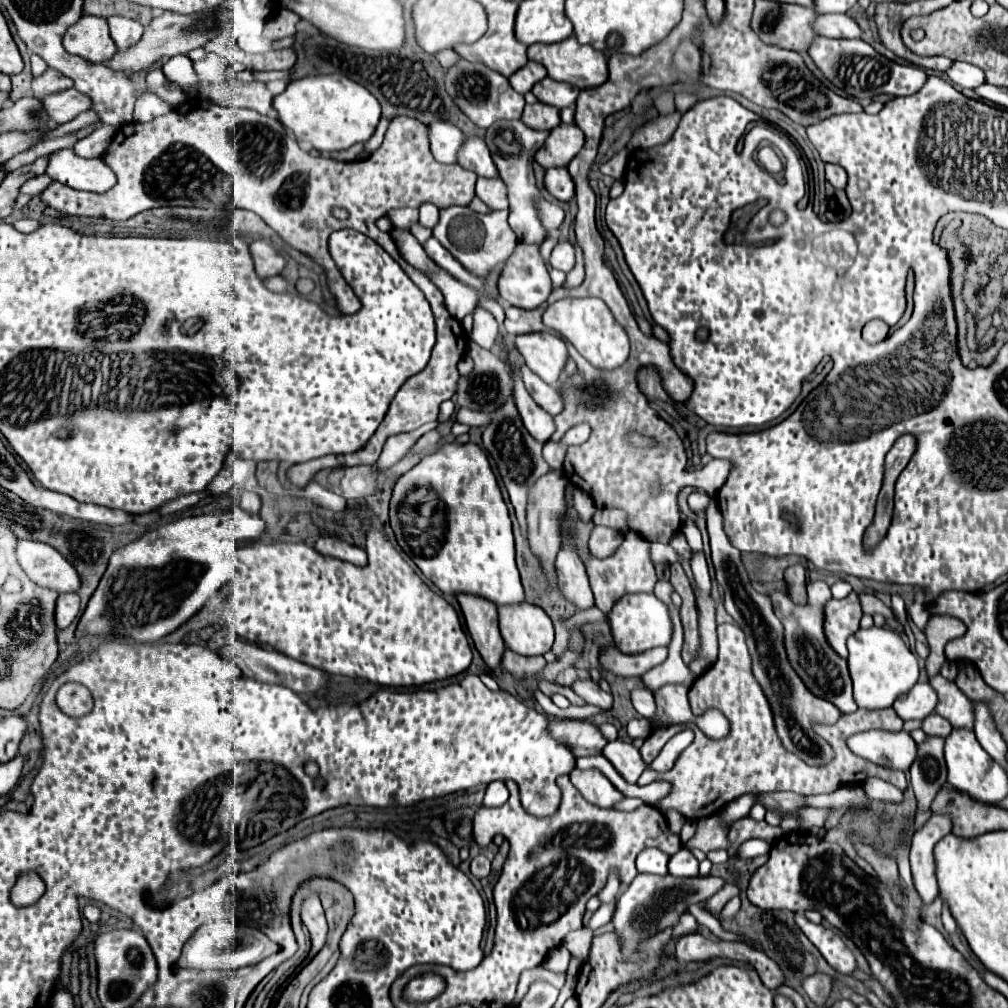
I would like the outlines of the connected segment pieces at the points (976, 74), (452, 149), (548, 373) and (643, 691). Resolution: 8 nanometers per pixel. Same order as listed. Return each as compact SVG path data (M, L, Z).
M954 61L952 67L946 71L948 79L960 87L968 87L974 89L974 85L982 85L984 83L984 73L982 69L978 69L976 65L970 63L962 63L962 61Z
M448 121L430 123L430 149L440 163L456 163L464 141L466 137L456 125L450 125Z
M552 333L518 335L516 347L522 353L526 365L548 385L554 385L566 367L568 349L562 337Z
M646 687L634 689L634 709L642 715L642 717L652 717L656 713L656 703L654 703L654 693Z

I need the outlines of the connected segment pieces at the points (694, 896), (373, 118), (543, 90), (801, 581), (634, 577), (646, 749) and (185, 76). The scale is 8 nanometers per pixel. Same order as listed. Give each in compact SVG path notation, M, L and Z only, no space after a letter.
M636 875L636 879L620 893L616 911L612 917L614 933L620 941L620 951L624 957L630 957L638 951L640 941L654 937L656 933L664 931L666 927L674 927L684 913L688 913L690 905L700 905L702 901L710 899L716 891L724 887L720 877L654 877L654 875Z
M338 73L290 81L286 89L274 97L274 109L278 111L278 121L290 129L298 141L308 141L322 155L332 155L354 143L368 141L380 121L376 97L362 89L362 85L356 85L356 81L338 77Z
M546 77L544 81L540 81L538 85L534 85L534 95L538 97L538 101L552 105L556 109L564 109L570 107L574 109L576 99L578 99L578 89L574 89L574 85L566 85L566 83L558 83L550 77Z
M798 563L794 567L788 567L784 577L788 581L790 597L794 597L796 601L806 601L806 569L804 569L804 565Z
M636 531L626 533L626 543L622 543L614 555L606 559L596 559L590 555L584 561L584 565L586 565L586 571L590 573L590 587L596 597L596 607L604 613L610 613L614 603L626 593L654 591L654 583L658 581L654 563L650 559L650 543L644 537L640 537Z
M674 725L674 727L662 729L662 731L654 731L654 733L644 741L644 745L640 747L640 755L642 755L644 763L646 763L646 765L650 765L650 763L658 757L660 749L666 745L666 741L668 741L670 737L674 737L674 735L676 735L678 731L682 731L682 729L684 729L684 727Z
M174 55L174 57L168 57L164 63L162 63L162 71L166 75L166 79L178 83L184 91L188 91L192 85L198 83L198 77L192 69L192 61L186 57L186 55Z

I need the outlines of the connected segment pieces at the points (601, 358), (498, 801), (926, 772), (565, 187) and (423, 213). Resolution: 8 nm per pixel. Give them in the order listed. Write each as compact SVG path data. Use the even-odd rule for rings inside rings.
M599 298L562 299L546 309L544 325L566 337L578 349L578 353L598 369L612 370L622 367L628 359L630 353L628 335L624 327L614 319L607 305Z
M492 781L486 789L484 807L500 807L504 801L508 801L508 789L502 781Z
M928 737L926 743L918 745L918 757L910 767L910 779L914 795L922 809L928 809L940 787L946 783L944 763L944 739Z
M554 167L546 171L546 189L550 195L554 195L558 201L570 201L574 197L574 181L564 167Z
M426 203L426 205L420 207L420 225L422 227L434 229L434 225L438 225L438 221L440 221L440 211L438 211L436 205Z

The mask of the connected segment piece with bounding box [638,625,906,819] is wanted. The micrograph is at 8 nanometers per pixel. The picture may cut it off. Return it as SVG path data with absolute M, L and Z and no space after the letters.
M720 625L718 643L720 643L718 661L692 683L688 697L694 715L704 715L708 709L722 711L722 715L730 721L730 733L722 739L710 739L698 729L696 723L690 723L688 729L696 733L696 739L688 749L682 751L674 767L668 773L656 773L652 769L646 769L638 779L638 785L646 785L652 781L666 781L672 785L668 797L654 803L652 805L654 809L658 809L660 813L674 809L686 819L702 819L708 815L716 815L730 801L746 793L792 791L798 795L818 795L818 793L832 793L840 785L852 785L852 783L858 785L868 777L880 777L884 781L894 783L898 789L906 787L906 777L902 771L870 763L850 753L846 743L848 737L870 729L900 731L904 721L896 715L892 707L878 711L858 709L856 713L842 715L838 723L826 725L827 730L814 729L831 745L835 757L828 765L810 767L794 753L788 753L782 747L780 737L776 735L772 707L752 673L752 657L748 653L744 631L736 625Z

